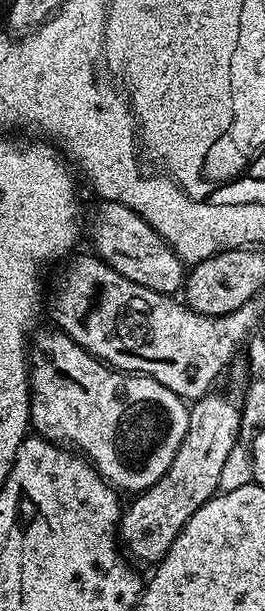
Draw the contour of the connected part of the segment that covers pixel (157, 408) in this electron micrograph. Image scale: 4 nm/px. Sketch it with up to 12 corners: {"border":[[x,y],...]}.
{"border":[[58,328],[29,342],[30,429],[116,491],[148,490],[189,432],[165,384]]}

